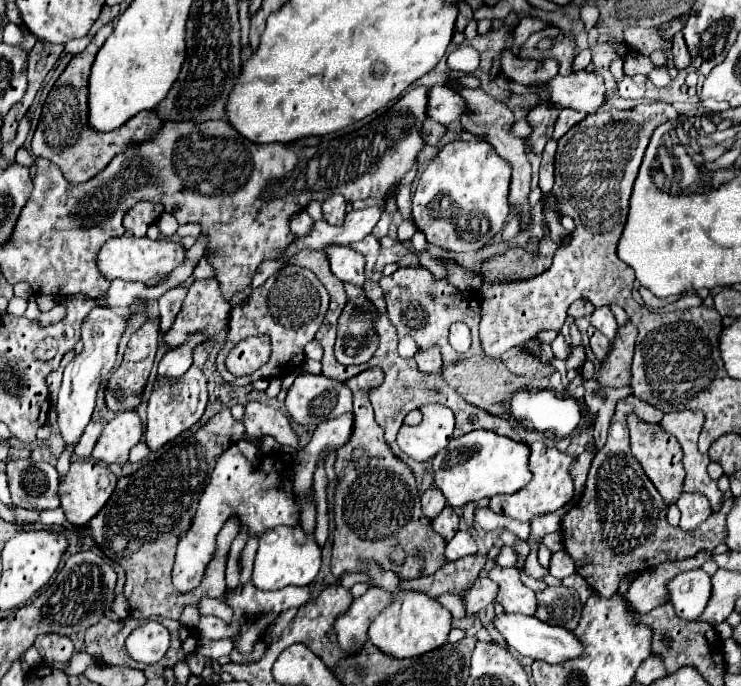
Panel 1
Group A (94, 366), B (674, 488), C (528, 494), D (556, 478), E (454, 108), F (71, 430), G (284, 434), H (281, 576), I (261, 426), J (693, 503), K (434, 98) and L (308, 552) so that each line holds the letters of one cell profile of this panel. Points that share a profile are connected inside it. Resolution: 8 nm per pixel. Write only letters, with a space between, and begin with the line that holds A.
A F
B
C D
E K
G I
H L
J

